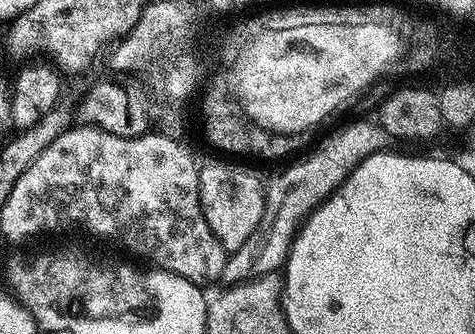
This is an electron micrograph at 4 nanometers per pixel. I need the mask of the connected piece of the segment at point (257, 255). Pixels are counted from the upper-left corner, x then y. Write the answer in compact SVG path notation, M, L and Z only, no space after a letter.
M373 120L370 121L354 121L351 125L340 126L335 133L328 134L323 141L316 142L310 150L307 148L301 156L294 159L299 161L291 160L287 169L280 170L271 181L265 182L264 215L256 231L248 235L244 247L233 250L227 256L226 266L221 275L223 282L246 281L251 277L263 277L266 273L283 268L286 256L290 253L290 242L298 226L307 220L311 210L329 197L365 157L371 157L373 153L383 152L387 148L386 134L376 127Z

